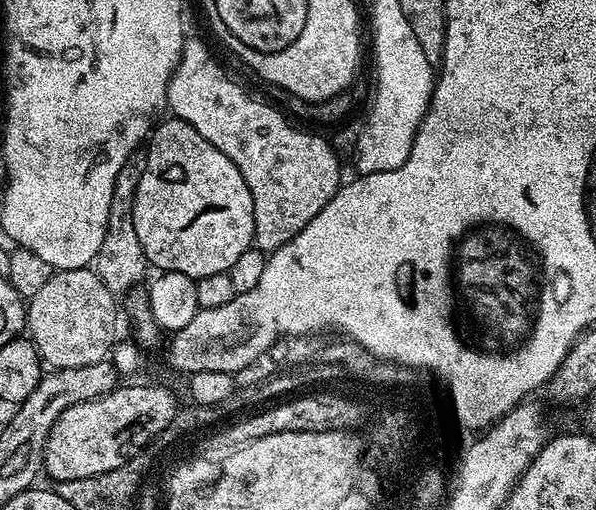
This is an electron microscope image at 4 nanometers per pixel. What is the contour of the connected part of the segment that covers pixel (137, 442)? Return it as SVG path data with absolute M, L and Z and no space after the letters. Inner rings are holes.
M126 383L119 384L103 397L68 407L50 428L42 456L45 476L57 483L104 475L104 471L120 467L130 458L139 456L153 437L161 438L179 408L179 402L174 402L173 395L160 385Z

